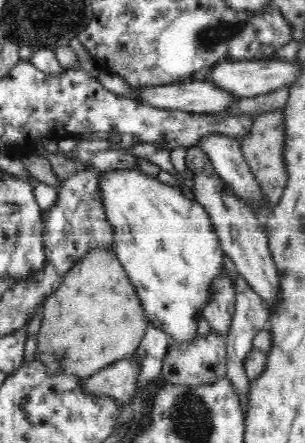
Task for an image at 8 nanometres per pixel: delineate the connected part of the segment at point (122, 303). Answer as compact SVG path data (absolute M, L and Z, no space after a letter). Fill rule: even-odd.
M99 247L87 251L42 307L43 319L37 336L36 357L42 361L48 375L74 375L79 381L97 374L111 363L134 355L149 326L142 303L112 249Z

